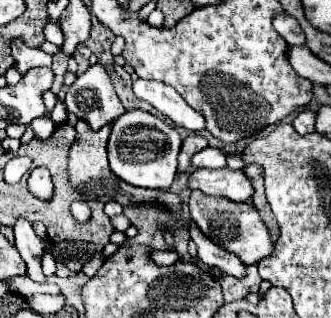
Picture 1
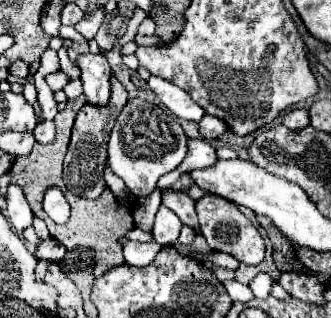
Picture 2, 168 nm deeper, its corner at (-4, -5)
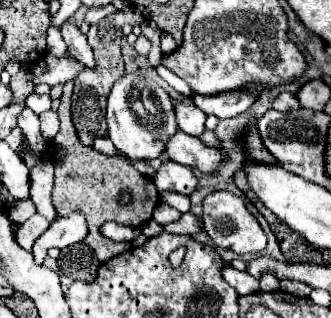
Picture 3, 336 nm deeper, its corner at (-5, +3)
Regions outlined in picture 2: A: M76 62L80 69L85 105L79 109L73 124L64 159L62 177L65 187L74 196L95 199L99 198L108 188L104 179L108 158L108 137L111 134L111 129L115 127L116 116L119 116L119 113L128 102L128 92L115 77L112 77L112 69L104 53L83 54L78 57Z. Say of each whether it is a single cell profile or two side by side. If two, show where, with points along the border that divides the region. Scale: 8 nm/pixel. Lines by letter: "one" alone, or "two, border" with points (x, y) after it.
A: two, border (111, 76), (110, 95), (107, 102), (101, 106), (85, 103)

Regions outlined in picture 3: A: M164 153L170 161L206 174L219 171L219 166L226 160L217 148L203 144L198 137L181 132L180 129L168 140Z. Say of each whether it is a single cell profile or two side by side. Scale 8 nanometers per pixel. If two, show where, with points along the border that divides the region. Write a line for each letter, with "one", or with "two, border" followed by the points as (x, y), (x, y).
A: one

